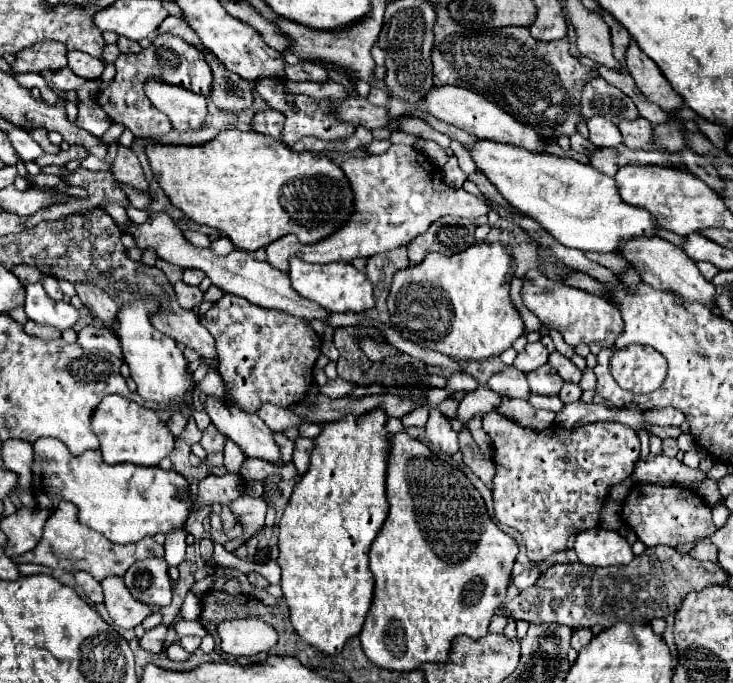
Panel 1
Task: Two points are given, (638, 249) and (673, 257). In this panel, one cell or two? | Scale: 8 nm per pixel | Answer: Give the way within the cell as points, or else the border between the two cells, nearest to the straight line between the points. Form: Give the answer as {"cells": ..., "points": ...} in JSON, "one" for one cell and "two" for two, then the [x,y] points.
{"cells":"one","points":[[657,251]]}

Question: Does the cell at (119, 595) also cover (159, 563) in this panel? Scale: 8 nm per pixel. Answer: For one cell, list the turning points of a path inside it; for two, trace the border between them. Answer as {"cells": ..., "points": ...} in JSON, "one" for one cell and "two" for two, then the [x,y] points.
{"cells":"two","points":[[124,577],[125,586],[129,589],[129,592],[137,600],[140,600],[143,604],[148,604],[149,606],[154,607],[155,610]]}

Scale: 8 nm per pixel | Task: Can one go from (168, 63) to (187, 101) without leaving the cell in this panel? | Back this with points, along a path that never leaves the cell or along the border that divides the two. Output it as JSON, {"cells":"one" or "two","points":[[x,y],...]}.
{"cells":"two","points":[[146,80],[150,78],[161,79],[166,83],[174,84],[175,86],[185,88],[185,90],[208,97]]}

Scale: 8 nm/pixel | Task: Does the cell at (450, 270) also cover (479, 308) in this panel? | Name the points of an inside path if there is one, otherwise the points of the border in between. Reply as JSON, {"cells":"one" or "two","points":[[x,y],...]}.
{"cells":"one","points":[[474,289]]}

